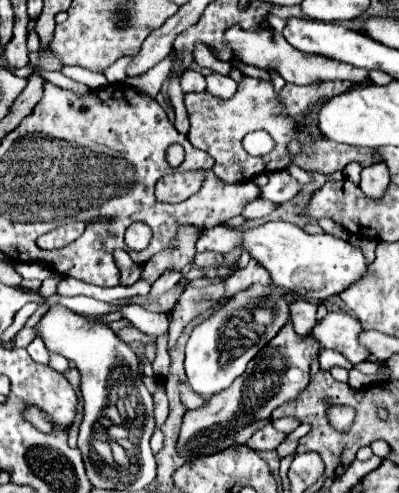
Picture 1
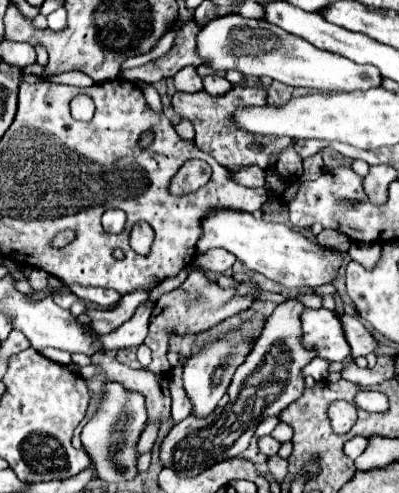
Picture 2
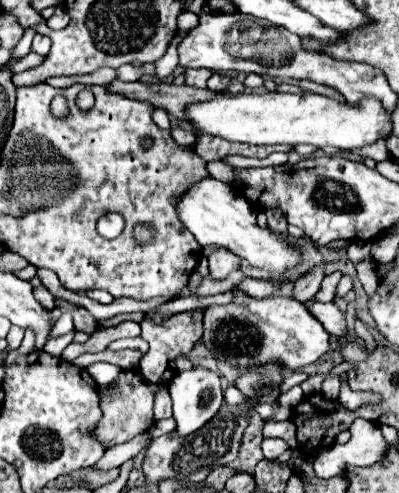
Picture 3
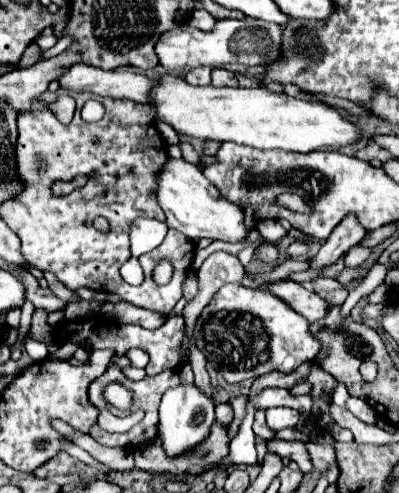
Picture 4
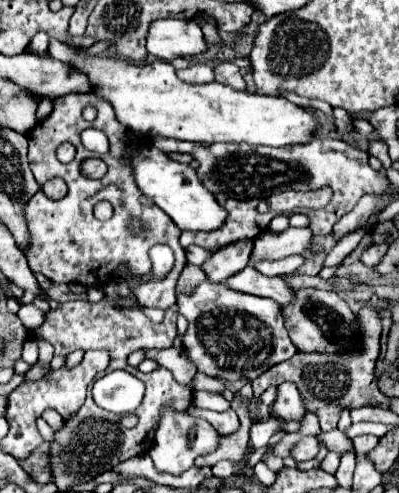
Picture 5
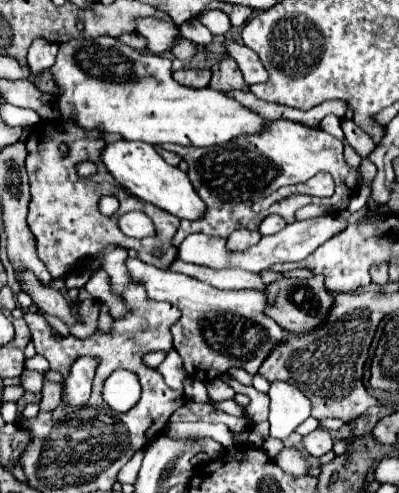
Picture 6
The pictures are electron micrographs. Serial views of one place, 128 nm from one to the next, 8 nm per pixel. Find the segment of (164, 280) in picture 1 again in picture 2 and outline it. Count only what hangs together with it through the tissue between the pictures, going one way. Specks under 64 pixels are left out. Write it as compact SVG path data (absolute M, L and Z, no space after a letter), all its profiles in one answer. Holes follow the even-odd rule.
M146 300L142 302L134 316L120 326L116 332L110 332L106 336L100 336L100 342L104 344L104 350L118 350L118 348L132 348L140 346L148 334L148 324L150 324L150 314L156 306L156 300Z

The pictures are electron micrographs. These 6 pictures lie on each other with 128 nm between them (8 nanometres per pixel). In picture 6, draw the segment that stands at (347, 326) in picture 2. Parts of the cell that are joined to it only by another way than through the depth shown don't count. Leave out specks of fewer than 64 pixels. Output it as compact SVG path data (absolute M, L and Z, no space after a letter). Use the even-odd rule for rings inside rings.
M176 260L170 266L172 272L180 272L192 278L198 278L202 282L208 282L214 288L220 290L242 290L242 288L254 288L254 290L266 290L266 284L262 282L260 274L240 270L240 268L224 268L224 270L212 270L206 266L188 264L182 260Z

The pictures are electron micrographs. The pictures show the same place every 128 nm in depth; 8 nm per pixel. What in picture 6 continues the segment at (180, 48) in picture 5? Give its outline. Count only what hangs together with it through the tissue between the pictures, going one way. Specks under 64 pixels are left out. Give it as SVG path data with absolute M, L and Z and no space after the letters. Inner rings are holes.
M142 18L136 26L138 34L142 34L148 40L148 50L152 54L164 54L170 52L176 40L182 36L178 24L172 20L158 20L158 18Z

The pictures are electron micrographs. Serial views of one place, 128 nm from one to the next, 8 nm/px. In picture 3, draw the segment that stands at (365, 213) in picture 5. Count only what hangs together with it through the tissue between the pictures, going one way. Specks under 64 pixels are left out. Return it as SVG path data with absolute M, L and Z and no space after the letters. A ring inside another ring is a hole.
M324 264L314 268L310 274L302 276L296 284L294 284L294 292L292 292L292 298L298 300L298 302L306 302L310 298L314 298L314 294L318 292L320 288L320 282L324 278Z

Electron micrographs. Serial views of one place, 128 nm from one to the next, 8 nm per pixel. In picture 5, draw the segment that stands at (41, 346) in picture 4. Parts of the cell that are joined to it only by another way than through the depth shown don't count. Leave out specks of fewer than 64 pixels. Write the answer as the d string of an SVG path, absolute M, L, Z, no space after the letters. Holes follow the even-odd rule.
M29 338L24 342L21 357L30 366L37 363L39 353L36 340Z

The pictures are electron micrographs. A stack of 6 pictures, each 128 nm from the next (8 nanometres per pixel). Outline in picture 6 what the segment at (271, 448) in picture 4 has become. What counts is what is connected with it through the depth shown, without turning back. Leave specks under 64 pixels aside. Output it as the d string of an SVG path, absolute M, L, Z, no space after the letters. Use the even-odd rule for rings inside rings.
M316 428L308 436L304 436L302 444L304 444L304 450L314 458L320 458L322 454L332 450L332 438L324 428Z

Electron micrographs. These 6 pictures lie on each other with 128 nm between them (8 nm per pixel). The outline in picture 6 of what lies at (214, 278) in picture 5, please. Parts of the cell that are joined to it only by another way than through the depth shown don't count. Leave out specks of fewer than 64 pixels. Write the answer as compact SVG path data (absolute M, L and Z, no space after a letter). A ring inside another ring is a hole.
M236 230L232 232L232 236L228 236L226 244L230 252L242 252L248 250L250 246L254 246L260 240L260 232L250 232L250 230Z

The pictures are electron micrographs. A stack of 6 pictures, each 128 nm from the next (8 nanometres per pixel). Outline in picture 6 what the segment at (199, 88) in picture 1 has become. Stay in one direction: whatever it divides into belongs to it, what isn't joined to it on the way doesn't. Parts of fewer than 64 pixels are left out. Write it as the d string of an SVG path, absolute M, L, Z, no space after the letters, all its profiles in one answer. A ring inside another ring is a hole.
M182 68L178 72L174 72L174 80L190 86L190 88L204 88L210 82L210 68Z

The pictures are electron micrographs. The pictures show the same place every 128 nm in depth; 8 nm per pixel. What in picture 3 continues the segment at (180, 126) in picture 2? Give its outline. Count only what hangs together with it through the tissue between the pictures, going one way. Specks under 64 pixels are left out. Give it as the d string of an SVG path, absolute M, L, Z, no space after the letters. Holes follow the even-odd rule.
M172 128L172 138L176 138L178 144L194 144L196 142L196 134L186 128Z

